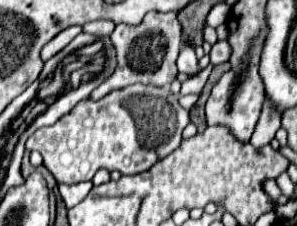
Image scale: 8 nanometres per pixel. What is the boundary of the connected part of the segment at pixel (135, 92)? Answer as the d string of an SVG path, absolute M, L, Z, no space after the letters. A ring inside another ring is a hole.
M130 85L108 93L100 101L82 99L68 115L56 121L52 127L38 129L28 141L28 151L38 151L44 157L44 167L54 175L58 185L74 185L80 181L92 181L98 169L120 171L122 175L136 175L150 169L162 157L170 155L180 147L182 131L190 123L190 115L180 107L178 99L170 93L170 87L150 87L150 85Z

